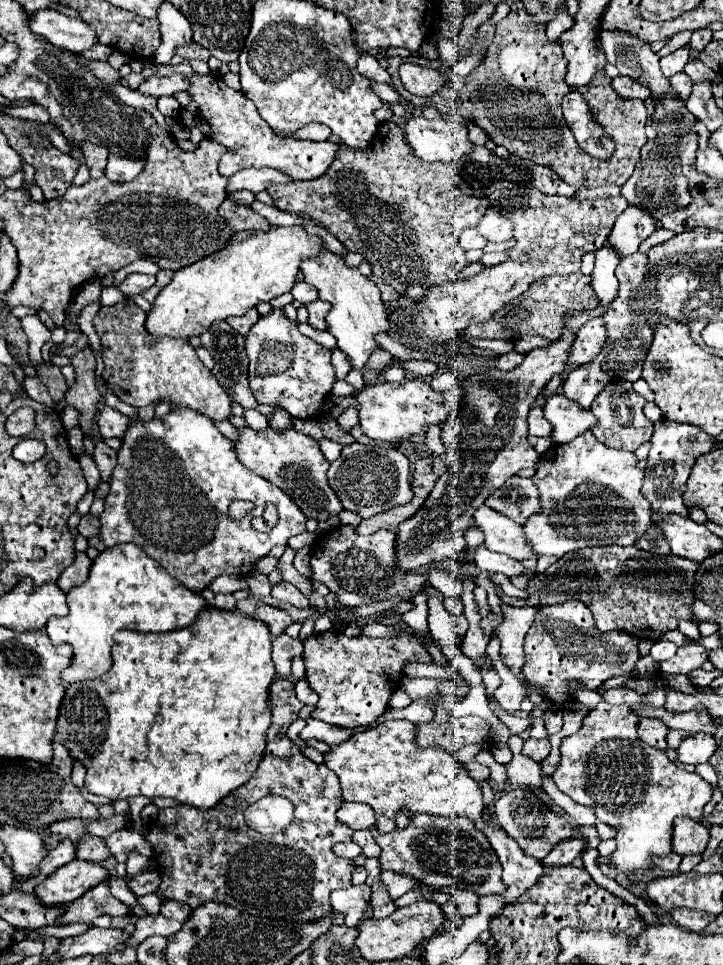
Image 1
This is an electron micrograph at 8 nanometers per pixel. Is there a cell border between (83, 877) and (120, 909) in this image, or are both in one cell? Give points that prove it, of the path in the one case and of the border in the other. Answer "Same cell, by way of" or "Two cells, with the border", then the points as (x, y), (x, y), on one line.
Two cells, with the border (66, 907), (81, 898), (81, 896), (84, 896), (85, 892), (94, 888), (94, 885), (100, 884), (102, 881), (109, 881)

